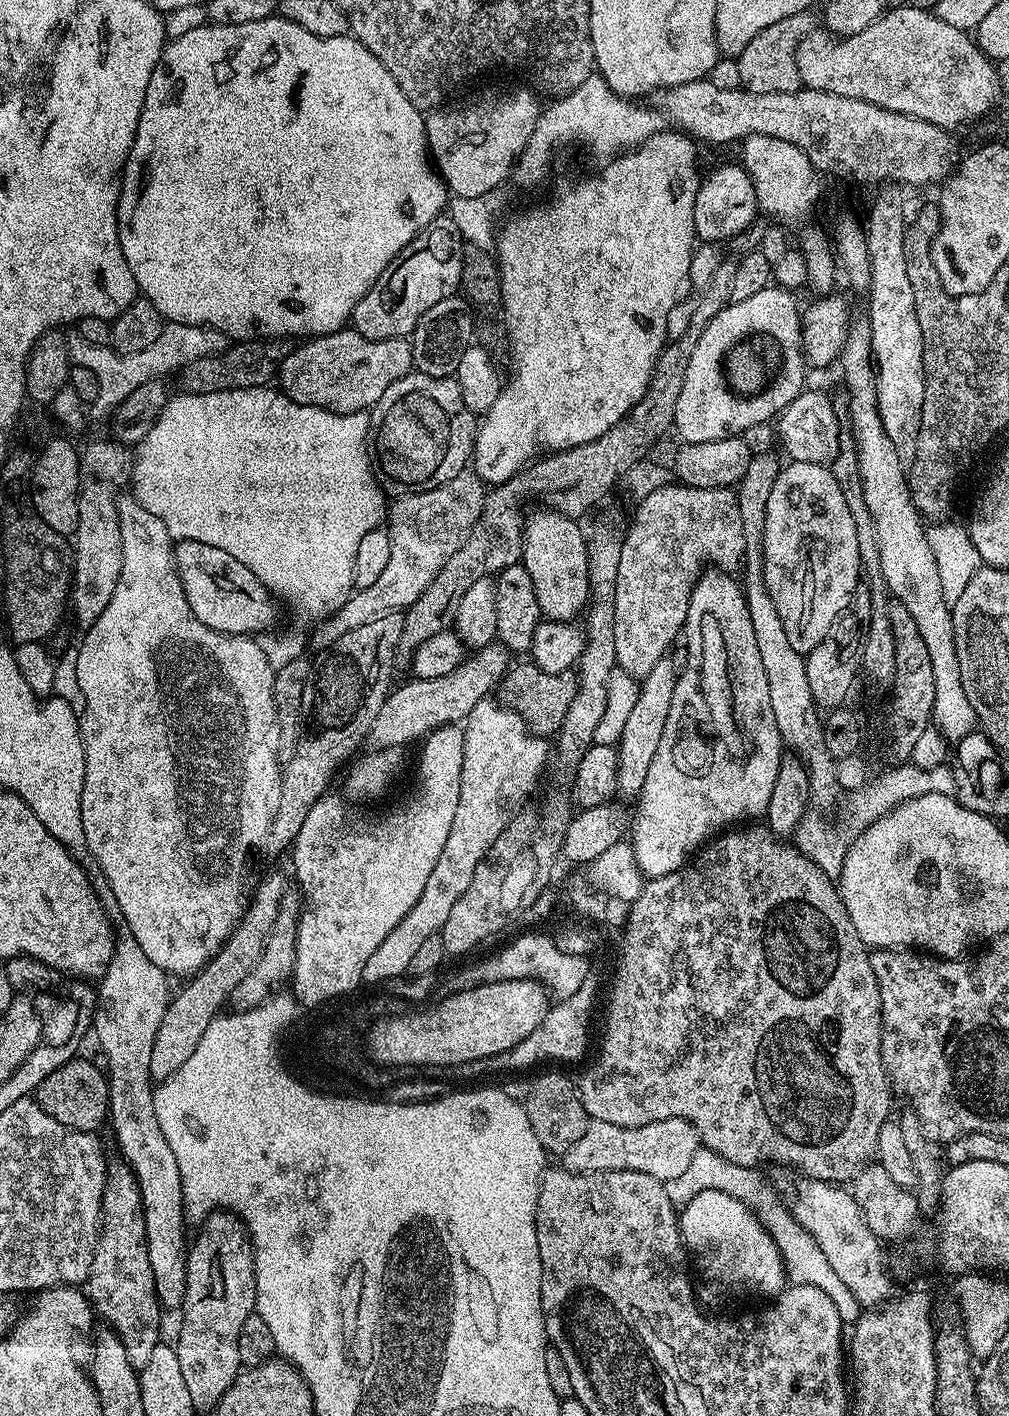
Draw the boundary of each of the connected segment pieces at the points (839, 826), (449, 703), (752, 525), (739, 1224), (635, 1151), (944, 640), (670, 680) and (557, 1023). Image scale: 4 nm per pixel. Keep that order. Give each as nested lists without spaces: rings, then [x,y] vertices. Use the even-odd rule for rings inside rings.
[[[911,762],[901,763],[899,766],[892,766],[889,772],[884,772],[880,777],[869,779],[861,786],[859,791],[853,791],[847,798],[848,808],[840,812],[840,817],[836,820],[836,829],[833,830],[824,820],[809,815],[803,819],[794,833],[794,843],[822,874],[829,876],[833,882],[839,881],[842,862],[848,853],[848,844],[855,840],[856,836],[863,832],[868,825],[872,824],[879,816],[884,816],[890,810],[894,810],[904,800],[910,798],[920,798],[922,794],[946,794],[953,795],[956,790],[956,783],[952,777],[951,767],[943,766],[936,769],[920,769]],[[839,840],[844,840],[842,844],[836,844]]]
[[[493,642],[469,655],[450,674],[442,678],[426,678],[417,680],[408,678],[401,688],[393,687],[388,697],[382,702],[382,710],[378,710],[378,718],[374,718],[374,726],[370,733],[377,749],[400,748],[410,740],[421,738],[447,724],[460,724],[478,706],[478,702],[489,699],[510,668],[510,653],[503,644]]]
[[[769,454],[753,455],[746,474],[735,489],[738,512],[742,514],[742,534],[744,535],[744,558],[742,561],[742,587],[746,606],[750,610],[750,623],[754,625],[754,642],[758,642],[758,654],[762,658],[762,670],[766,670],[766,682],[770,685],[770,707],[774,710],[774,722],[778,722],[778,734],[783,747],[795,753],[804,764],[809,776],[811,795],[828,804],[838,793],[836,763],[830,750],[826,750],[824,725],[817,705],[812,702],[810,682],[806,682],[805,653],[790,646],[786,638],[786,626],[774,606],[774,600],[764,585],[764,531],[766,530],[766,506],[770,503],[770,490],[774,482],[781,480],[781,461]]]
[[[702,1190],[694,1198],[690,1198],[688,1204],[683,1205],[678,1212],[680,1218],[680,1233],[684,1239],[684,1246],[688,1249],[691,1259],[694,1261],[694,1268],[700,1271],[702,1279],[708,1283],[708,1292],[712,1296],[716,1296],[719,1292],[753,1292],[756,1296],[768,1296],[764,1298],[775,1298],[778,1293],[783,1292],[786,1287],[786,1277],[784,1274],[784,1263],[782,1262],[782,1254],[778,1250],[778,1246],[774,1242],[774,1238],[770,1238],[768,1231],[764,1229],[764,1224],[759,1215],[744,1201],[734,1198],[730,1194],[726,1194],[722,1190]]]
[[[666,1118],[637,1128],[623,1128],[622,1126],[614,1126],[614,1122],[589,1119],[586,1134],[582,1134],[582,1138],[578,1138],[578,1142],[574,1142],[574,1146],[570,1146],[570,1150],[564,1153],[562,1164],[570,1172],[630,1170],[631,1172],[650,1174],[650,1178],[658,1178],[667,1182],[678,1178],[678,1174],[684,1173],[690,1167],[694,1154],[701,1146],[700,1136],[696,1133],[695,1126],[682,1118]]]
[[[867,319],[853,323],[840,351],[838,368],[844,371],[844,384],[848,387],[848,420],[852,423],[850,439],[856,450],[858,470],[862,482],[862,494],[866,498],[866,510],[874,518],[874,530],[878,534],[878,558],[882,558],[882,578],[891,599],[910,610],[910,618],[922,634],[922,643],[930,654],[930,666],[934,669],[935,727],[948,742],[966,738],[977,727],[976,711],[970,706],[966,692],[962,690],[962,676],[958,670],[958,658],[954,650],[952,609],[942,590],[942,578],[938,574],[938,562],[932,553],[932,540],[924,529],[925,521],[912,500],[908,489],[906,468],[900,465],[897,445],[884,435],[882,420],[876,401],[876,369],[872,363],[872,343]]]
[[[669,654],[658,658],[654,670],[639,681],[640,689],[636,695],[634,706],[630,710],[626,727],[622,730],[620,743],[615,745],[617,754],[617,793],[622,797],[639,797],[642,782],[646,782],[646,774],[650,771],[650,762],[654,762],[654,754],[658,750],[658,742],[662,742],[662,730],[666,726],[666,714],[670,714],[670,702],[674,699],[674,686],[678,675],[678,660]]]
[[[589,972],[583,979],[583,985],[570,994],[570,998],[559,1000],[548,1009],[547,1016],[542,1020],[536,1030],[518,1042],[517,1046],[502,1054],[488,1056],[474,1062],[448,1065],[445,1068],[432,1067],[427,1069],[427,1076],[432,1078],[448,1078],[450,1080],[470,1080],[486,1072],[506,1072],[508,1070],[524,1070],[536,1064],[550,1060],[572,1062],[580,1059],[588,1048],[588,1026],[594,1006],[594,996],[598,988],[596,973]]]

